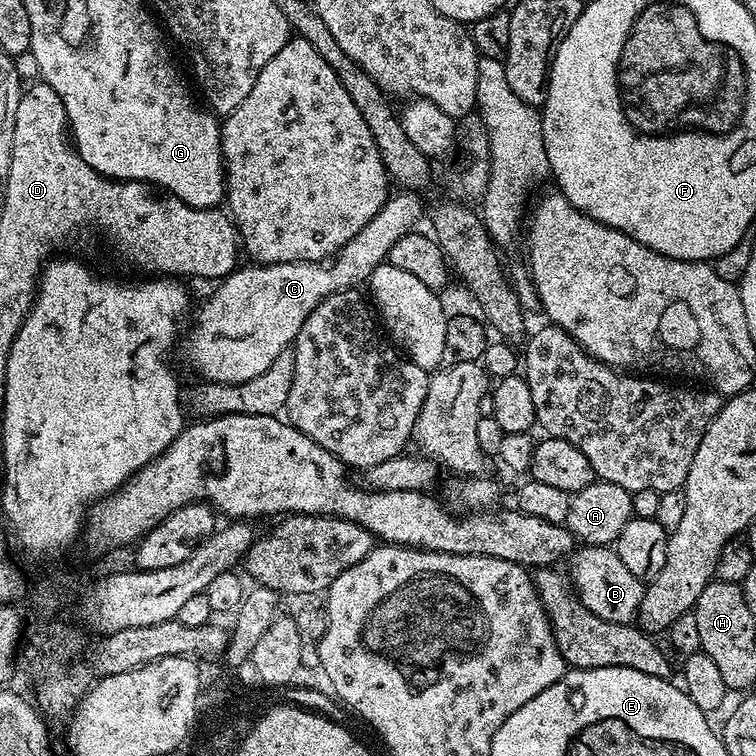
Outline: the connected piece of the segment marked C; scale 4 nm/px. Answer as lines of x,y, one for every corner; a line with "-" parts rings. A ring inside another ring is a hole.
404,190
401,196
393,195
384,203
378,212
358,232
358,234
340,248
330,262
301,262
299,264
261,264
252,268
237,267
236,271
225,276
215,285
216,288
208,296
208,301
200,308
196,321
191,324
183,341
184,352
193,366
203,375
205,381
218,384
236,384
246,382
264,373
282,354
282,350
293,347
298,330
302,330
302,322
310,318
310,310
318,306
330,294
355,289
363,285
374,274
378,265
385,263
390,246
398,242
407,232
413,231
420,220
420,200
415,191

